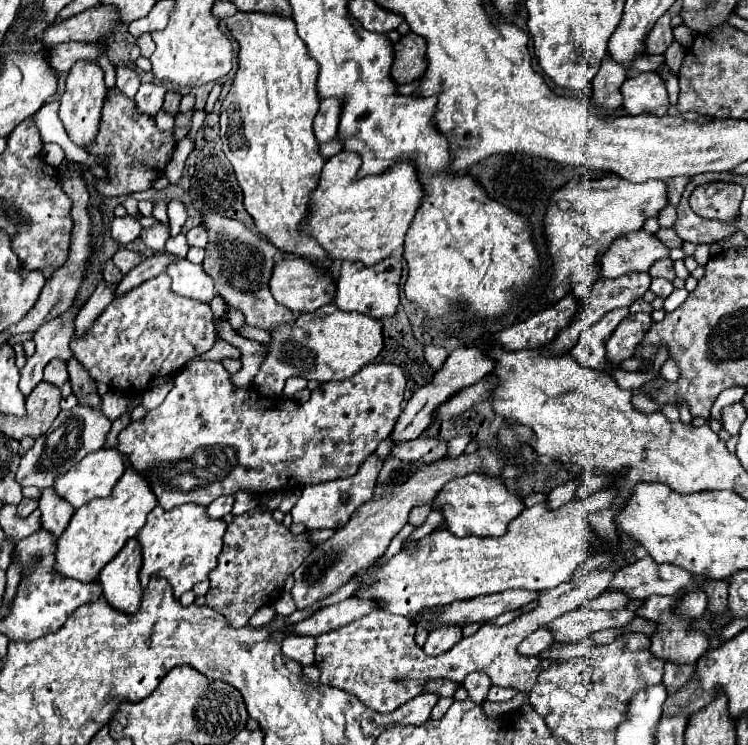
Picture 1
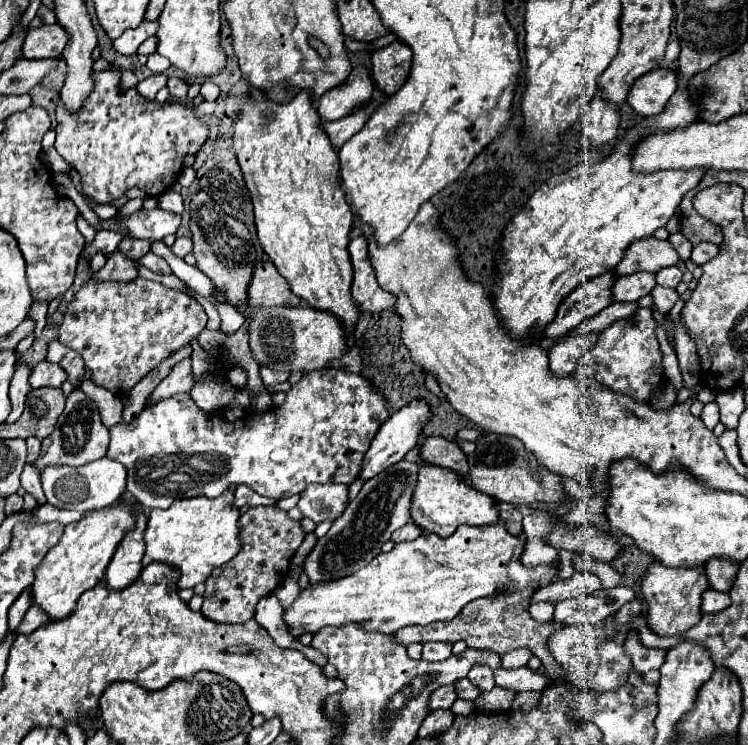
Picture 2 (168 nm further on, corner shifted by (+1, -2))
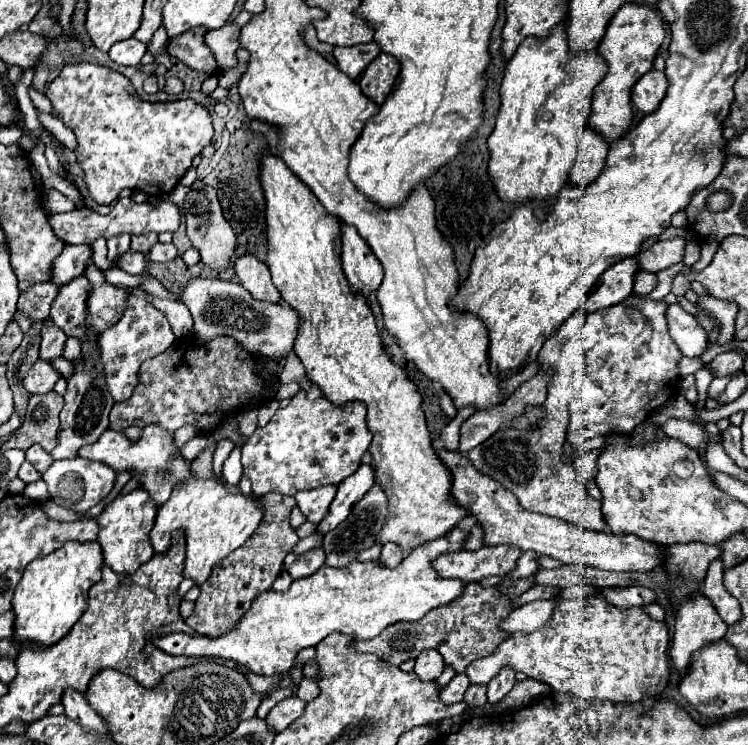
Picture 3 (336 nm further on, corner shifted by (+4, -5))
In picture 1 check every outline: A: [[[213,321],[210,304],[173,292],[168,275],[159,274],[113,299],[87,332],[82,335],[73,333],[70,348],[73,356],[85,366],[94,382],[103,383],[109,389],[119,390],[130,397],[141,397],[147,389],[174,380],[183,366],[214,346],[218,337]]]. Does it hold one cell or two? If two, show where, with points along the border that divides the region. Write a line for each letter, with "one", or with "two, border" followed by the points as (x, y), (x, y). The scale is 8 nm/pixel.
A: one

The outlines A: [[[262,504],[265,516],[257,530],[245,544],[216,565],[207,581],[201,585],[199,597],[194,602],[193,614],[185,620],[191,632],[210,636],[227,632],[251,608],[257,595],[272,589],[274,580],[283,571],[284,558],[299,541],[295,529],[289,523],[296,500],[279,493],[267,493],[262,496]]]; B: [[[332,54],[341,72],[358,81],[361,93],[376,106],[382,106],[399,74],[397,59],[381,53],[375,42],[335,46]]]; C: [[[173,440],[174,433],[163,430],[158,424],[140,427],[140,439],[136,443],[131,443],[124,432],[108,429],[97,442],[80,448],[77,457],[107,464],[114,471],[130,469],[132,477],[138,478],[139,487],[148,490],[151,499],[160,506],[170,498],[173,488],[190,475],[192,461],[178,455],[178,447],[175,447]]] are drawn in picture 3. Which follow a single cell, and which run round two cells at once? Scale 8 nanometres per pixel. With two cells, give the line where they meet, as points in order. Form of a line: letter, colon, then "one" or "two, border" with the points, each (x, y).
A: one
B: two, border (380, 53), (360, 72), (358, 80)
C: one

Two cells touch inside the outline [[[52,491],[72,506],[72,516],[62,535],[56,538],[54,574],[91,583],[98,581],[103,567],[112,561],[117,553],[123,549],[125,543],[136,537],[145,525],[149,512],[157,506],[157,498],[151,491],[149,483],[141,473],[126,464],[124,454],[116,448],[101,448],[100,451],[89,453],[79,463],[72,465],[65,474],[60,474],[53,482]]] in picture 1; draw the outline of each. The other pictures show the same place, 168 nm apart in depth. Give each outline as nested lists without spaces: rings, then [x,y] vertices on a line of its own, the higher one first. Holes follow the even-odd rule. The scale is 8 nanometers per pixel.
[[[101,448],[100,451],[89,453],[79,463],[72,465],[65,474],[60,474],[53,482],[52,491],[55,491],[59,498],[68,501],[72,509],[76,509],[93,499],[110,497],[115,484],[119,482],[127,467],[124,454],[116,448]]]
[[[127,467],[111,496],[89,501],[73,509],[69,525],[56,538],[54,574],[91,583],[98,581],[103,567],[123,549],[125,543],[136,537],[145,525],[149,512],[157,506],[157,498],[141,473]]]

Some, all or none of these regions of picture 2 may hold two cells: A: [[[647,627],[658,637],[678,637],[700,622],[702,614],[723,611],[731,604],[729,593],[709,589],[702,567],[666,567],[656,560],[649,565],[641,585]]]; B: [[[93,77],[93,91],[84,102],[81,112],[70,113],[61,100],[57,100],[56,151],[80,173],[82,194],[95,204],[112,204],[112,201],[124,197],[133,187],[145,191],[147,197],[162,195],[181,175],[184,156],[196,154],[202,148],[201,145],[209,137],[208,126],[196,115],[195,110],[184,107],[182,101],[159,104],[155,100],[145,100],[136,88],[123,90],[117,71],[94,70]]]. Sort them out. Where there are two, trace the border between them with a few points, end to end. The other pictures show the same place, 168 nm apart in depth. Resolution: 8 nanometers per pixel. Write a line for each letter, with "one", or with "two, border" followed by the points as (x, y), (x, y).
A: two, border (708, 589), (700, 596), (699, 609), (703, 613)
B: one

